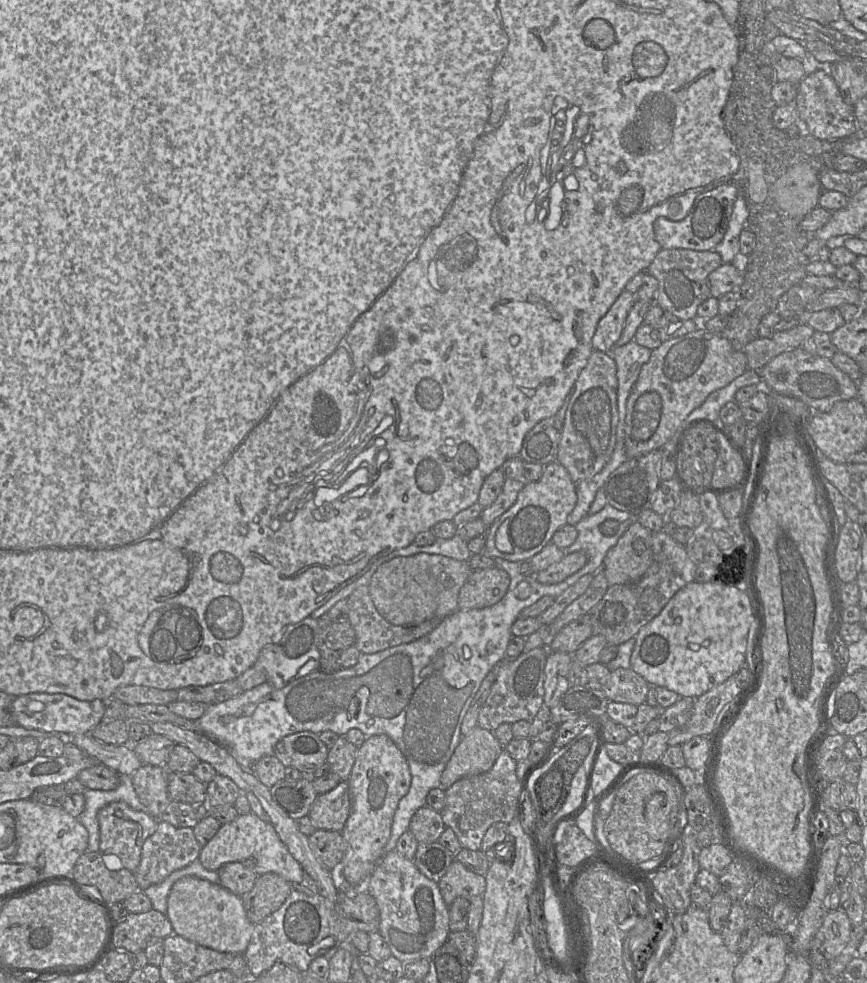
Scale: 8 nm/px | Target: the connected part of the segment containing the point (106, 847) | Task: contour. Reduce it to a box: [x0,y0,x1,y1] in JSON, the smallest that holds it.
[98,802,158,873]

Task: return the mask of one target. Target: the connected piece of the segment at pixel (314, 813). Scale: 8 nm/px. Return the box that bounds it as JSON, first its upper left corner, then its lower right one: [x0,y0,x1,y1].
[308,781,350,832]

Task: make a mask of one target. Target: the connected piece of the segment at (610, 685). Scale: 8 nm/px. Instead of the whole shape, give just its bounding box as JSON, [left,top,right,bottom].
[601,668,650,706]

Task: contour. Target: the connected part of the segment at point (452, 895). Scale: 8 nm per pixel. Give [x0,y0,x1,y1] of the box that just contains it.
[438,859,486,906]

